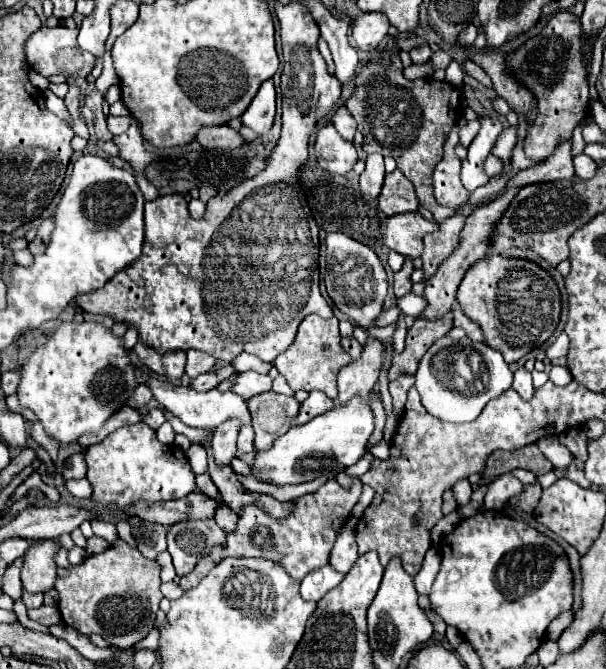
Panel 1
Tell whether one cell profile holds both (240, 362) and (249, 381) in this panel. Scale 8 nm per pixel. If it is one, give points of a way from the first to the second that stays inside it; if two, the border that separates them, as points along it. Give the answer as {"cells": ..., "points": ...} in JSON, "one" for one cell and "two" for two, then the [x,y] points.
{"cells":"two","points":[[236,373],[254,370],[259,374],[269,375]]}

